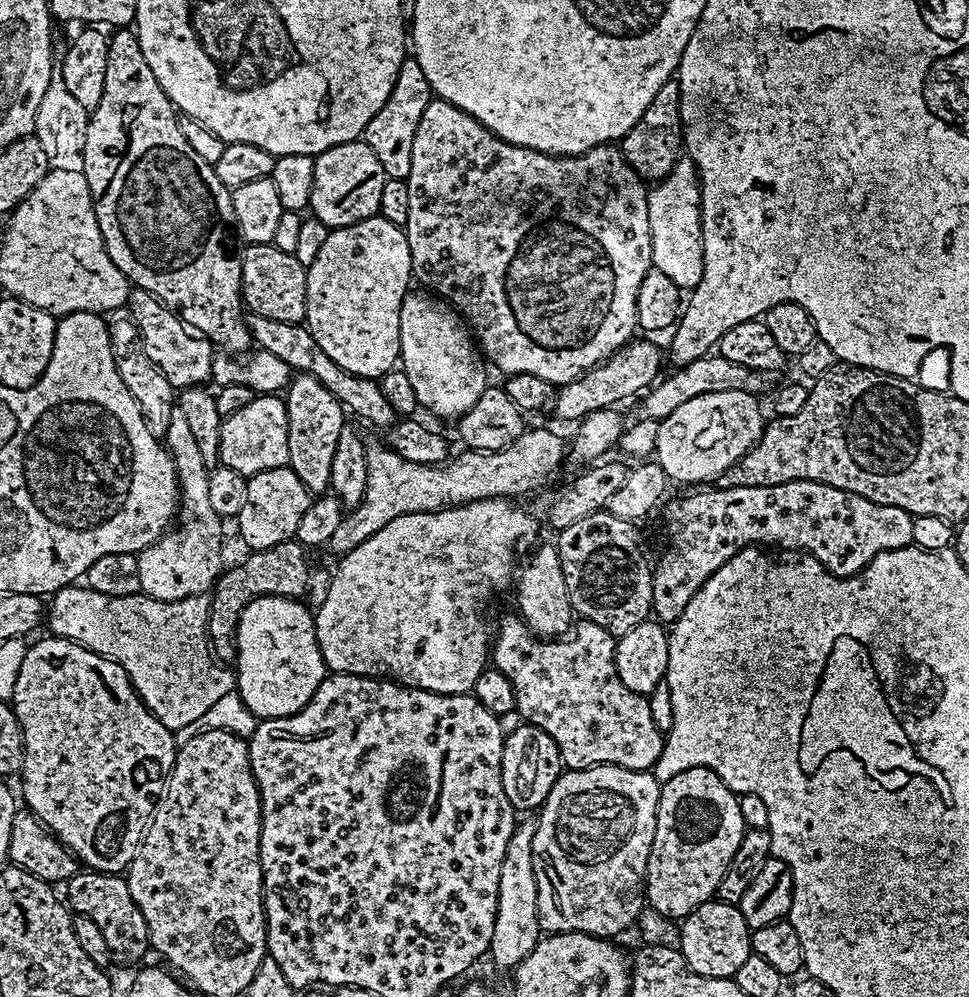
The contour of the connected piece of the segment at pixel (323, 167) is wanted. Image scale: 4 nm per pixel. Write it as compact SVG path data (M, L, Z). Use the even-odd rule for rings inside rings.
M363 139L334 146L315 157L310 211L325 229L349 228L377 215L382 202L382 186L386 177L378 154Z

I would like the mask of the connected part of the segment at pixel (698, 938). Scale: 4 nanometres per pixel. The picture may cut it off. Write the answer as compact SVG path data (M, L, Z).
M710 899L702 906L698 906L688 916L683 917L681 928L678 928L678 947L686 958L686 962L698 974L710 978L735 977L738 966L746 962L746 958L752 955L752 937L746 918L742 918L739 907L735 904L724 904L718 899Z

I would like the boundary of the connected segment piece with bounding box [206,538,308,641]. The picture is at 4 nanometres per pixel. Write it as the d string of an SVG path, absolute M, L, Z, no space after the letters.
M293 538L278 542L269 548L249 551L249 556L241 564L236 564L233 568L225 567L216 577L216 583L210 592L207 639L231 641L236 631L236 623L240 620L240 611L255 596L303 597L303 592L308 588L308 562L304 553L305 546Z

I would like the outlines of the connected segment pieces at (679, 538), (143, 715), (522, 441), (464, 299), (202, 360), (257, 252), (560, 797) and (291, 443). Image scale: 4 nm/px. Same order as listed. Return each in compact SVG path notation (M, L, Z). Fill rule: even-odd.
M814 480L782 482L778 486L750 486L749 488L722 488L713 486L709 492L692 490L681 500L669 499L663 505L664 528L668 531L668 549L652 568L651 615L659 623L671 626L686 610L686 602L727 560L744 548L781 544L784 548L800 548L801 553L813 556L825 570L841 578L861 572L878 554L906 548L912 544L914 518L898 506L870 502L853 492L835 488Z
M51 634L45 637L45 640L40 640L37 644L27 645L10 701L10 707L16 713L20 723L20 733L24 736L22 777L24 776L24 800L28 803L25 805L27 811L39 818L85 869L120 874L136 857L136 850L144 838L148 821L166 787L166 777L172 771L172 764L176 760L178 740L172 737L175 736L173 729L162 726L162 722L158 722L158 718L144 705L144 701L136 693L136 687L132 685L126 670L122 670L122 666L118 666L107 656L99 656L89 648L75 644L72 640L64 640L60 636Z
M532 428L519 436L512 444L507 444L497 452L477 452L475 450L461 451L461 456L453 455L447 462L439 464L415 464L406 462L397 452L392 451L387 446L381 448L368 448L368 469L366 470L366 486L364 487L364 497L360 499L360 504L351 509L343 517L334 534L331 534L326 548L342 558L347 552L352 552L366 538L378 534L382 526L386 526L394 518L414 514L415 512L438 512L445 506L459 506L466 504L470 500L490 500L494 496L505 498L516 498L519 492L528 492L539 480L544 480L560 464L560 459L566 452L566 444L559 440L548 428Z
M433 98L426 106L426 110L418 122L418 130L414 134L414 150L410 158L410 174L408 175L406 183L410 190L410 210L408 211L406 235L408 237L408 245L410 246L410 254L412 255L412 274L415 283L423 286L429 293L435 294L440 300L447 302L463 317L471 331L471 335L474 337L475 343L482 349L483 359L487 361L492 368L494 366L498 371L504 372L503 374L507 374L508 376L513 376L514 374L538 374L538 378L548 381L548 383L553 386L569 384L569 382L576 379L581 372L586 372L589 368L595 368L600 361L608 359L616 349L633 339L634 333L637 331L636 295L638 294L638 286L642 282L642 278L645 274L648 273L649 268L653 267L652 231L650 230L650 222L648 221L648 197L646 195L646 187L644 188L645 181L624 161L624 153L620 151L619 147L613 146L612 144L599 144L597 148L591 148L589 152L584 152L580 156L553 156L551 154L522 155L521 149L495 136L490 129L481 126L474 117L470 114L466 114L458 106L454 106L450 102L439 98Z
M133 287L129 291L126 306L136 321L142 346L150 362L154 362L154 366L166 374L166 382L170 382L173 389L194 388L209 383L207 380L212 376L214 345L206 337L194 334L177 312L171 312L158 297L141 288Z
M275 242L250 244L241 251L243 303L252 316L270 318L274 322L304 324L306 320L306 282L308 269L291 252L283 252Z
M595 764L593 768L568 770L556 779L556 785L552 787L550 794L538 809L536 833L532 839L532 869L536 879L536 914L540 918L540 927L545 933L581 932L587 936L616 938L619 932L626 931L639 918L640 907L645 907L646 904L644 875L648 869L650 846L654 842L660 785L661 781L654 779L651 771L635 772L629 768L619 768L616 764Z
M296 374L291 377L286 389L284 408L287 414L288 466L296 473L308 492L314 496L323 495L330 486L330 467L338 435L346 426L346 409L318 378Z

